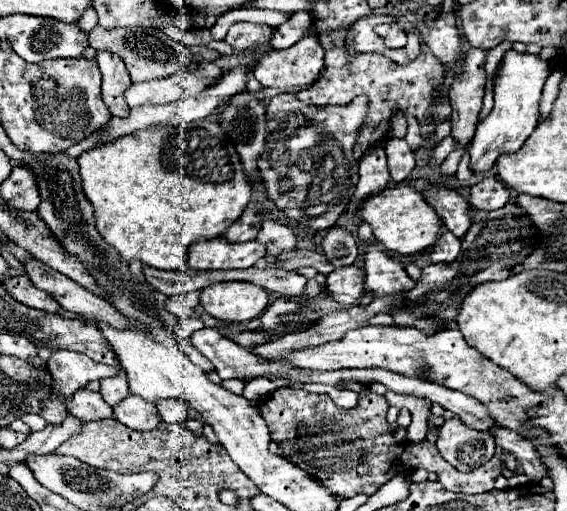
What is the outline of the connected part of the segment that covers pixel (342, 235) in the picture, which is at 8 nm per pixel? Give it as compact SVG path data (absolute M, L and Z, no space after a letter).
M337 226L337 228L329 228L323 242L323 252L327 256L327 260L335 266L335 268L343 268L343 266L349 266L357 260L357 244L355 244L355 238L351 236L349 230Z

